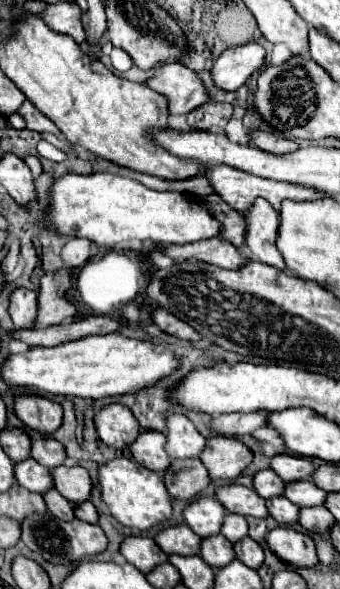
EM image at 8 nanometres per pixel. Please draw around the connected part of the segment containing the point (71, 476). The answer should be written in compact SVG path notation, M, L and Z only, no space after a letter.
M59 465L57 469L51 469L51 477L53 477L53 485L55 489L71 503L81 503L87 501L91 497L91 479L87 469L75 465L75 467L63 467Z

